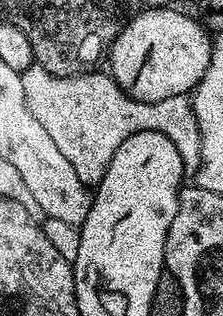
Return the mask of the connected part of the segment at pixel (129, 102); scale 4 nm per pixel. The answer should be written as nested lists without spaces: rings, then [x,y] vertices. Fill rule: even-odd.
[[[35,62],[29,69],[22,72],[22,80],[30,116],[34,118],[35,124],[40,129],[48,132],[48,137],[52,137],[56,149],[60,149],[60,153],[64,153],[64,161],[68,165],[72,165],[72,169],[76,169],[76,177],[80,177],[80,181],[84,181],[88,185],[98,184],[104,177],[116,149],[120,149],[120,145],[124,145],[124,141],[128,141],[128,137],[132,137],[132,133],[141,131],[164,133],[164,137],[168,137],[168,141],[172,141],[172,145],[176,145],[176,149],[180,153],[183,172],[193,173],[198,170],[201,161],[200,125],[196,123],[196,113],[190,95],[177,95],[168,97],[164,101],[145,103],[136,101],[128,93],[124,93],[124,89],[120,89],[114,76],[105,70],[95,69],[86,71],[83,75],[56,77],[52,73],[48,73],[48,69],[44,69]]]

